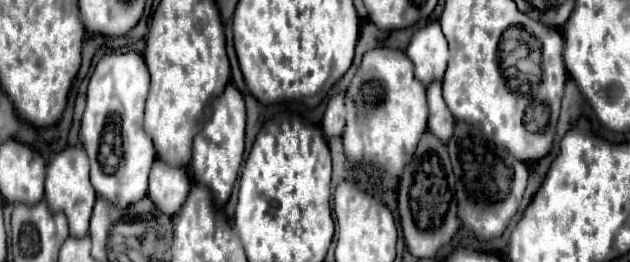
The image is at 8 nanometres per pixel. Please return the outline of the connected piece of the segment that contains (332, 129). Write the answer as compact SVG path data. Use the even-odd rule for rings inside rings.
M336 93L330 97L324 119L322 119L322 131L326 137L334 137L334 135L342 135L344 125L346 125L346 105L344 105L346 95L344 93Z

